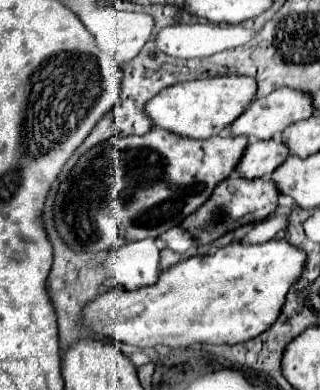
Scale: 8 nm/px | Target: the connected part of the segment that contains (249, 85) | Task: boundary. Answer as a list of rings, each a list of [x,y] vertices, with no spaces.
[[[216,76],[192,82],[180,82],[164,88],[146,104],[148,116],[156,126],[172,130],[186,138],[206,140],[210,136],[222,134],[256,98],[256,80],[250,76]]]

